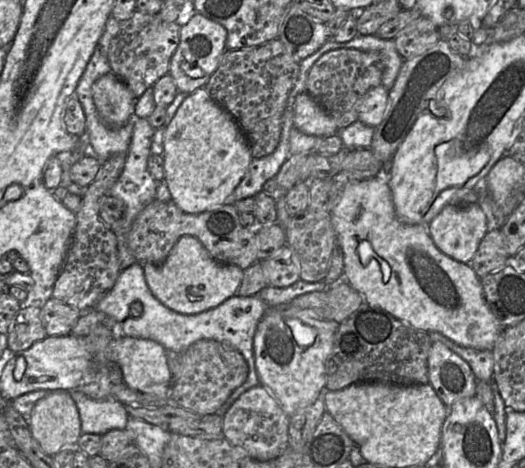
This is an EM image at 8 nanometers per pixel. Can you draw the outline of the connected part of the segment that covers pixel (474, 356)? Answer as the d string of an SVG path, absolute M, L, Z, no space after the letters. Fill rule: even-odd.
M428 332L433 342L445 344L449 349L463 358L471 367L477 381L490 383L493 380L494 359L490 350L479 350L461 346L440 332Z

